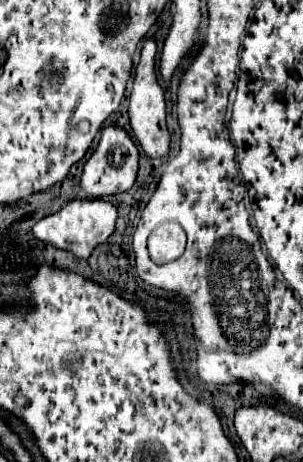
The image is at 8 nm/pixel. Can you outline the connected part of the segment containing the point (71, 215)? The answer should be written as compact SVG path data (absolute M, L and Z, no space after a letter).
M75 199L69 205L65 205L61 211L37 221L33 227L33 235L43 243L71 251L79 259L87 259L91 255L91 251L113 233L115 221L117 221L117 209L109 201L105 201L105 199Z

